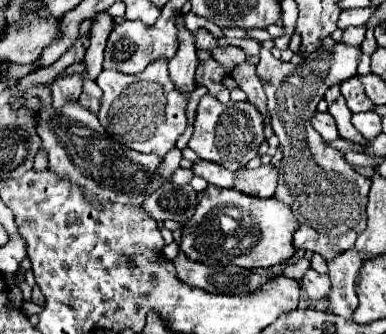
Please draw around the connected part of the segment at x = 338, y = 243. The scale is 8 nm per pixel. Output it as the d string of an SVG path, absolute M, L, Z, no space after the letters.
M338 42L332 48L324 48L306 56L302 64L276 60L272 53L261 47L260 64L256 68L258 78L264 84L268 96L268 110L272 116L272 130L280 138L282 160L278 164L278 188L274 198L288 204L294 212L300 228L294 234L294 246L300 250L316 252L326 262L338 254L350 250L356 238L366 228L366 196L370 190L370 178L354 172L344 156L326 146L326 142L314 132L310 120L316 112L316 104L324 98L324 92L352 76L360 60L360 48L344 46Z

